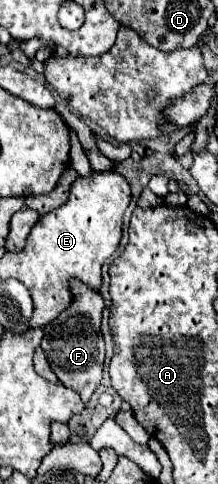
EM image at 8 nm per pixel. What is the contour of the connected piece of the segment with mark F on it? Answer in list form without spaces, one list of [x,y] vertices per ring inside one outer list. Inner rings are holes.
[[[71,278],[71,294],[71,306],[67,306],[67,310],[63,310],[59,318],[43,326],[45,336],[41,348],[59,382],[63,382],[67,388],[73,388],[83,402],[89,402],[91,394],[101,382],[101,370],[105,360],[105,342],[101,334],[103,298],[97,290],[91,290],[89,286],[83,286],[83,282],[77,282],[77,278]]]

